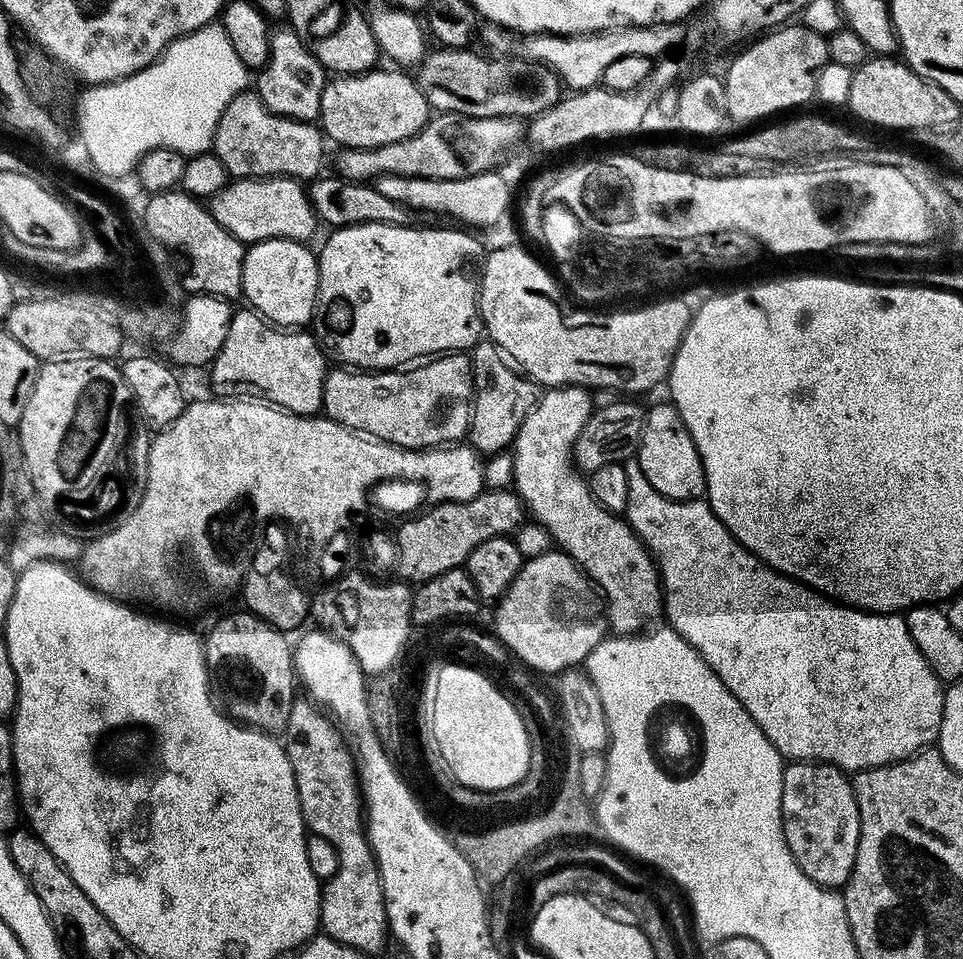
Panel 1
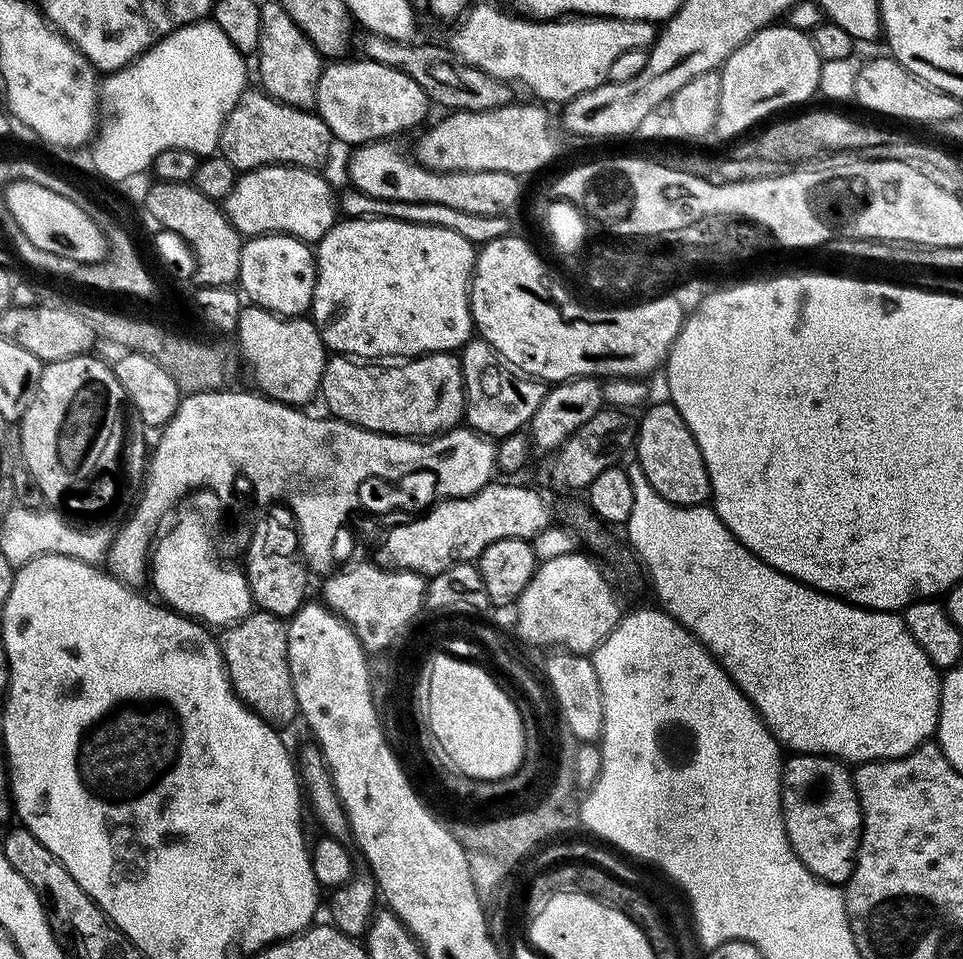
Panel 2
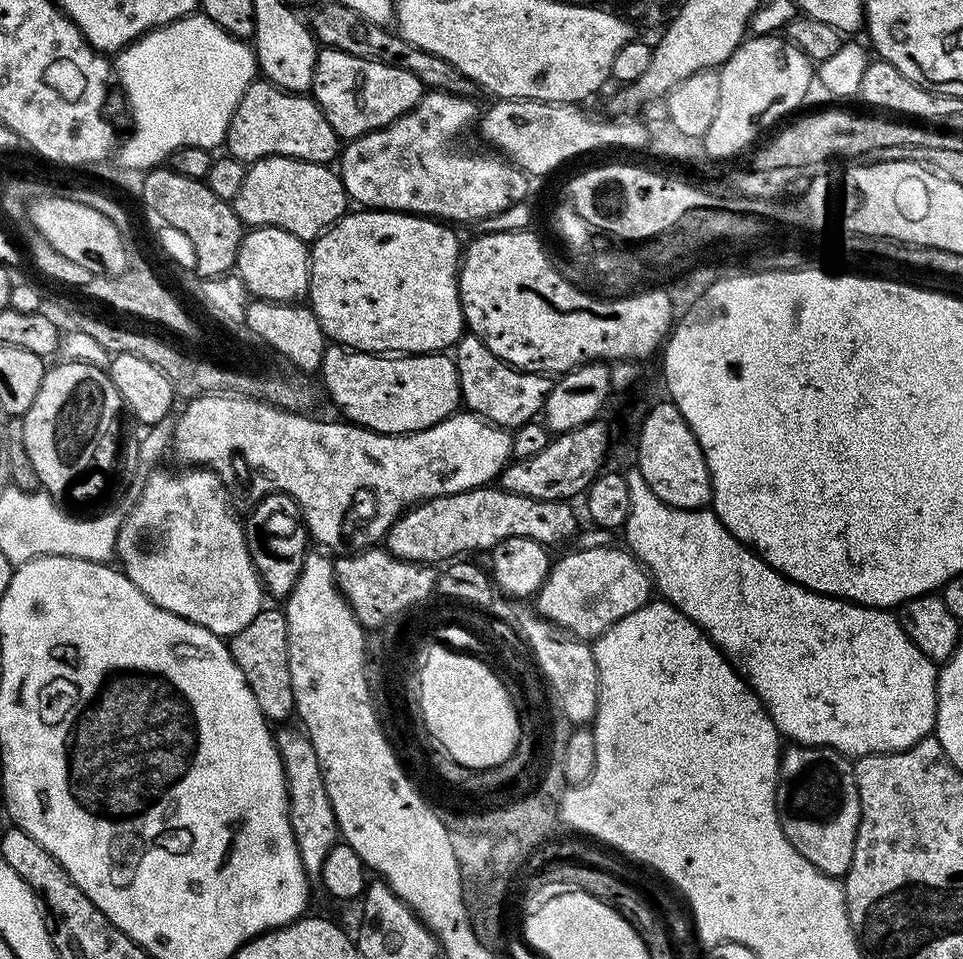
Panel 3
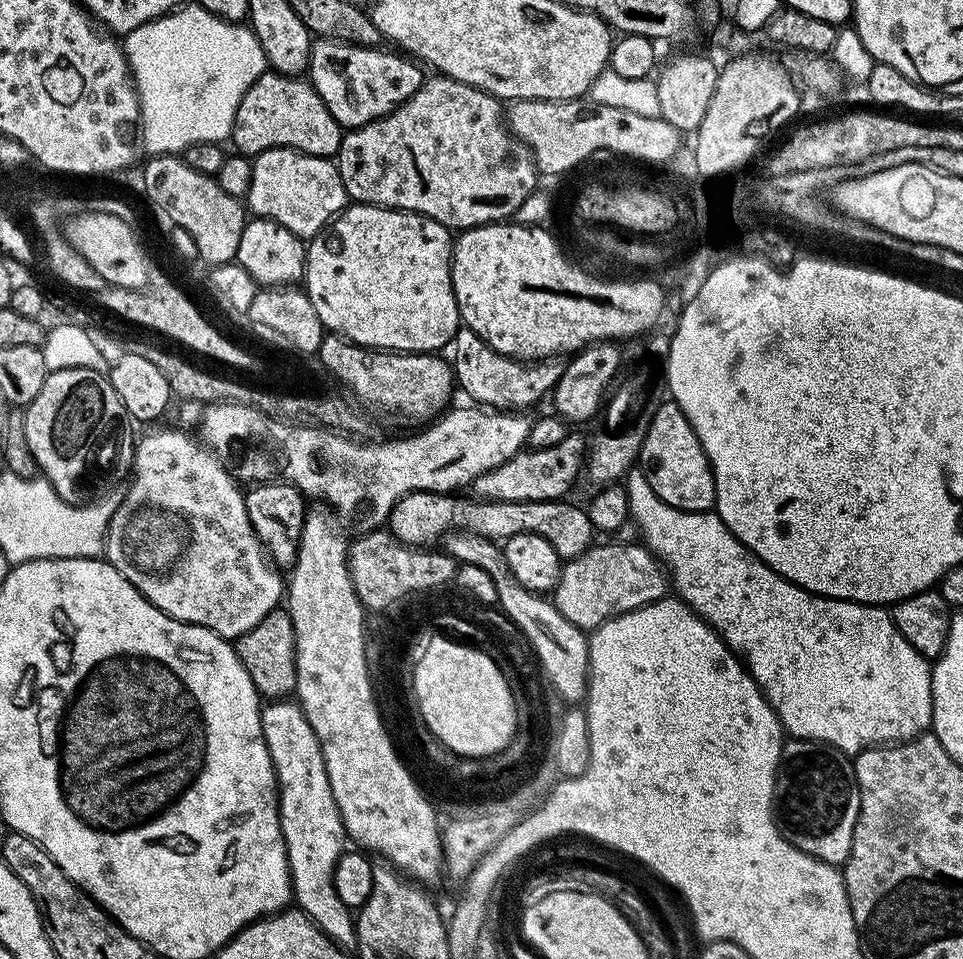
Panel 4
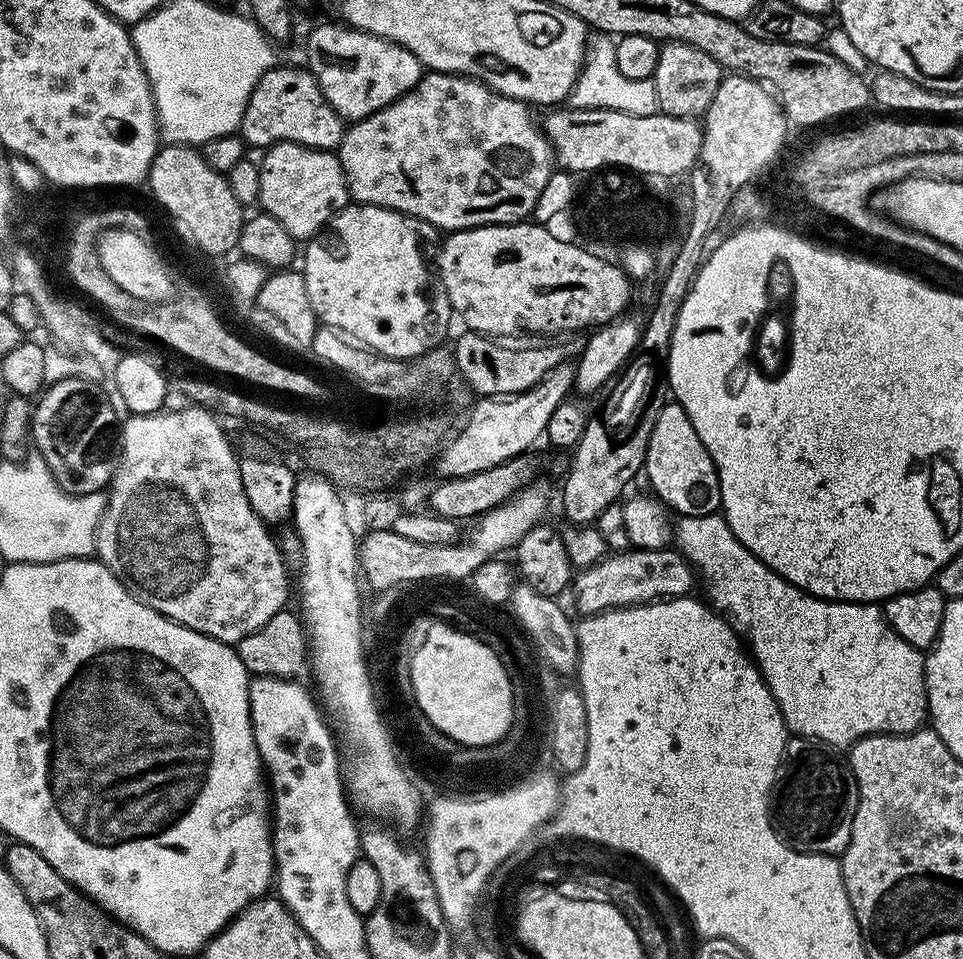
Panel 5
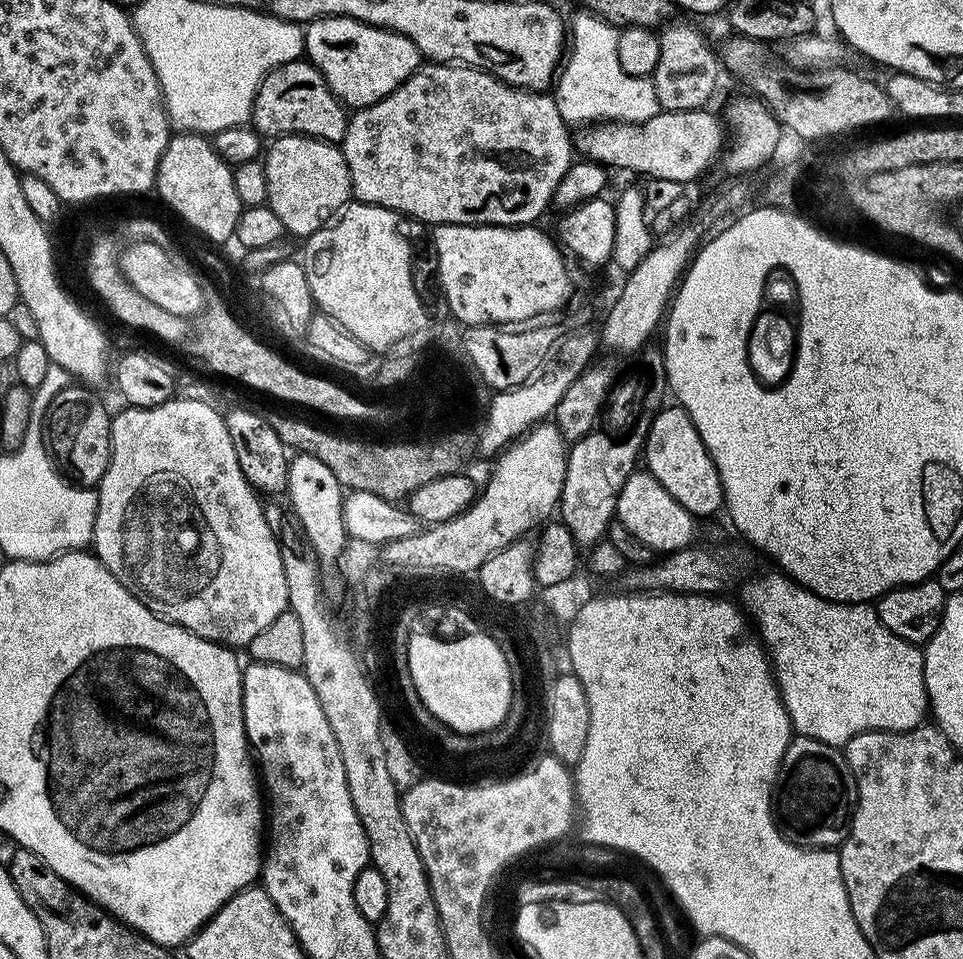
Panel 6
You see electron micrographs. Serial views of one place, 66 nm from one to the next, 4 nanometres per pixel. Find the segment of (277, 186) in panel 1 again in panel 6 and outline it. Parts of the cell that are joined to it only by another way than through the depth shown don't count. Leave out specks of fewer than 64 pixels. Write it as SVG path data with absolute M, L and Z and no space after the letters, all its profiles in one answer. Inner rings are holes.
M277 136L269 144L272 145L269 148L267 145L262 156L266 170L266 206L278 214L278 222L282 222L289 237L313 236L353 199L350 170L343 151L335 143L316 140L313 136Z

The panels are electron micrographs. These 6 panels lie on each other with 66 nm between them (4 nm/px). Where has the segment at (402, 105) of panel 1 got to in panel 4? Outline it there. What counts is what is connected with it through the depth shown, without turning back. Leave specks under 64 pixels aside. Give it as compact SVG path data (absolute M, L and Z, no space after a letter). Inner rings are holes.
M323 38L313 43L306 76L312 81L314 90L318 90L322 102L326 102L326 110L334 114L341 129L361 128L390 114L424 85L425 69L415 59L396 50L383 52L382 49L380 46L363 48L357 44L343 44L340 40Z

